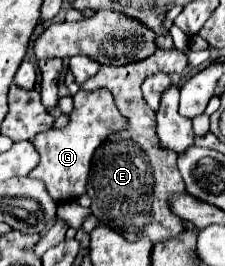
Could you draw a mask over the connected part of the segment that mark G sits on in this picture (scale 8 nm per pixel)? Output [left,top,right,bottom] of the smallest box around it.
[31,88,127,204]

